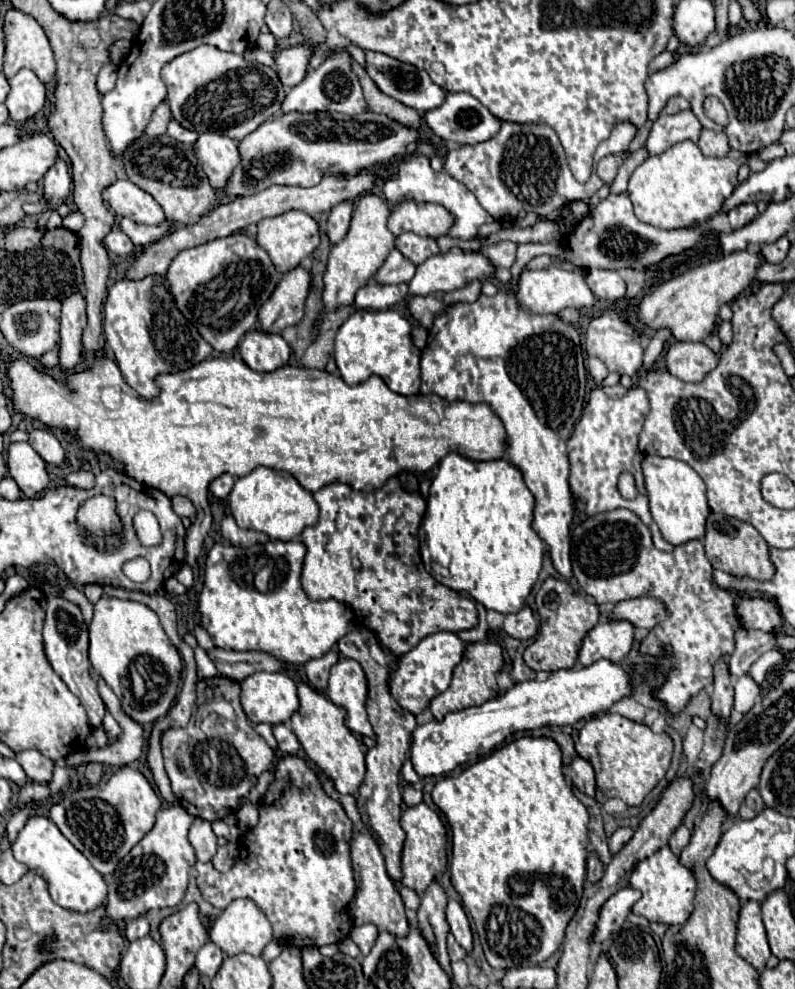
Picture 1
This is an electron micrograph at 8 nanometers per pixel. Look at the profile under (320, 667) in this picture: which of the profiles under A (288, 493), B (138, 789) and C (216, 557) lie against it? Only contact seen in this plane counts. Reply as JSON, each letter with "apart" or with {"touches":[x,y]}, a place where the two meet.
{"A":"apart","B":"apart","C":{"touches":[318,657]}}

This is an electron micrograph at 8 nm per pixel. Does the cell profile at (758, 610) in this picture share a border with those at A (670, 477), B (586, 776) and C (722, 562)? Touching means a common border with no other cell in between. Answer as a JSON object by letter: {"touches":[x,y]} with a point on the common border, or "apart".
{"A":"apart","B":"apart","C":"apart"}

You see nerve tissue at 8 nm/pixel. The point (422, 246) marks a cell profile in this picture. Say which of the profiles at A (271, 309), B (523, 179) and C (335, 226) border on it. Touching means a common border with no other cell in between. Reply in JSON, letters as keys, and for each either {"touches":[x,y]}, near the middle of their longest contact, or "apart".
{"A":"apart","B":"apart","C":"apart"}

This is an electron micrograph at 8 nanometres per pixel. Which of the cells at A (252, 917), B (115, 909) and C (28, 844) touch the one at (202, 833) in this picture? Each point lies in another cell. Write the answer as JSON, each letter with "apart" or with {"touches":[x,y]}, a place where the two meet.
{"A":"apart","B":{"touches":[190,842]},"C":"apart"}

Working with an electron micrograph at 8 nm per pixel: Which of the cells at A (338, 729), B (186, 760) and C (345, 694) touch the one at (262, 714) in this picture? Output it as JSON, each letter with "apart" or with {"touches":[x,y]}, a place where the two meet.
{"A":{"touches":[299,703]},"B":{"touches":[242,707]},"C":"apart"}

